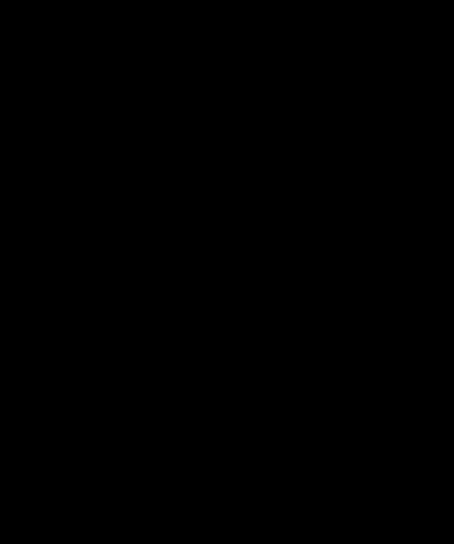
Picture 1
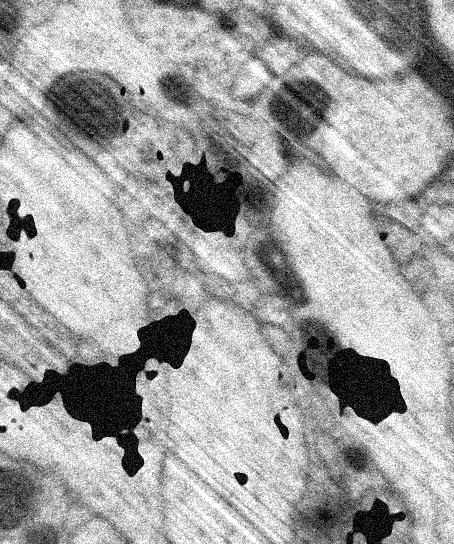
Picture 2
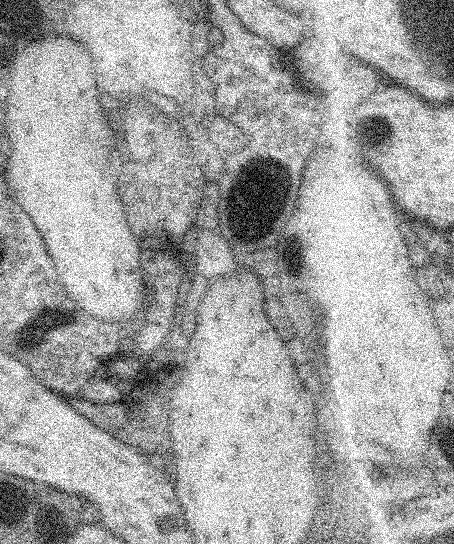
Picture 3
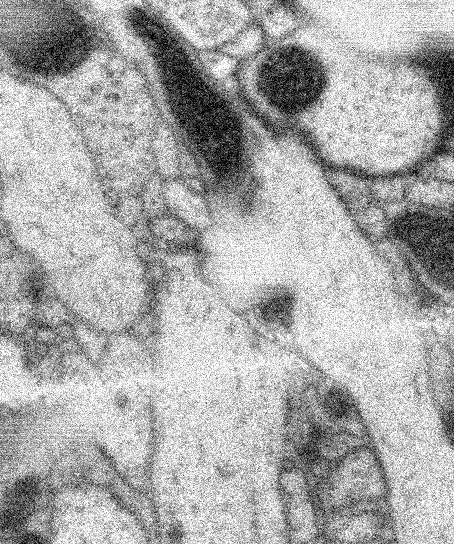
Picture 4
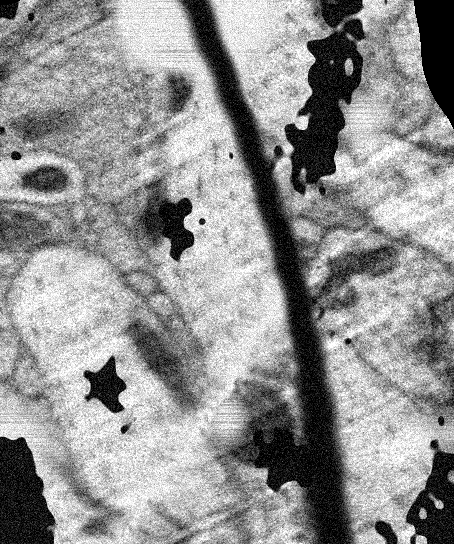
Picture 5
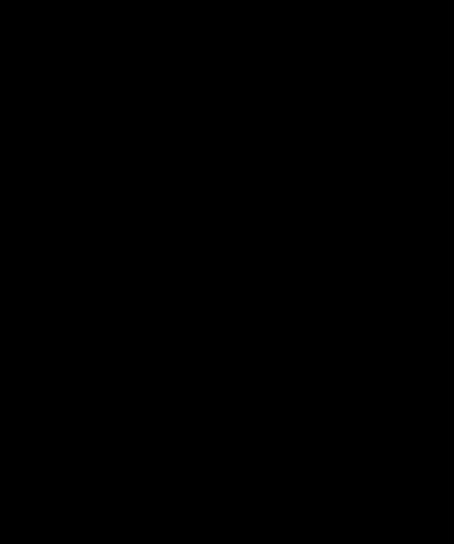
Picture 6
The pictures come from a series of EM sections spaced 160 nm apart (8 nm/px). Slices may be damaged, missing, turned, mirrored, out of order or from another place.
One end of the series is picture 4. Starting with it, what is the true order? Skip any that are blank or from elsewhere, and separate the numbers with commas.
4, 2, 3, 5

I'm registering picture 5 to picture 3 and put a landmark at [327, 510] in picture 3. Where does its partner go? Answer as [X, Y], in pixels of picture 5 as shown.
[112, 147]

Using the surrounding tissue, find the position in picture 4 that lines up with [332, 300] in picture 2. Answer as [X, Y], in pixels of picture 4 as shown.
[286, 239]

